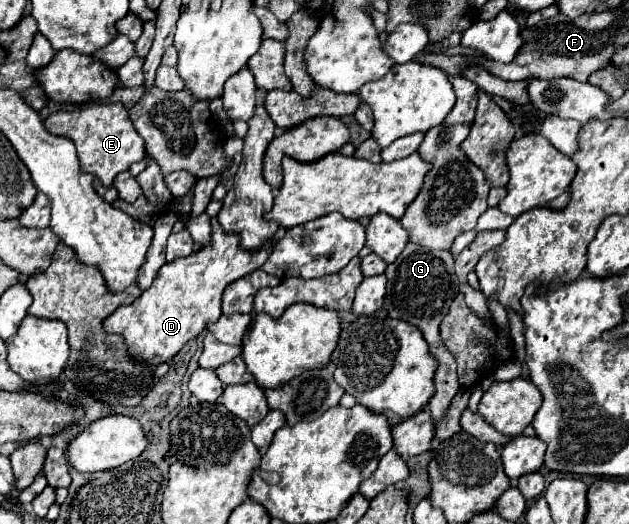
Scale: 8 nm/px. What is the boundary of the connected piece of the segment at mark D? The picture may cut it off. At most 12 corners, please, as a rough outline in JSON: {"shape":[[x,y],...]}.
{"shape":[[211,221],[209,245],[165,263],[103,323],[155,367],[221,317],[225,287],[273,243],[243,251]]}

